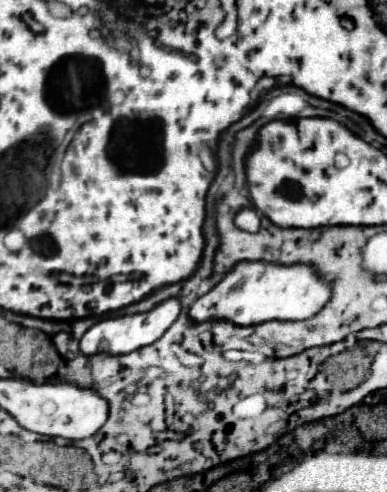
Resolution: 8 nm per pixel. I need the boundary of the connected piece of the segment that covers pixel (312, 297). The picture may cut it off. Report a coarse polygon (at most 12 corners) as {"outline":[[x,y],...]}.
{"outline":[[241,261],[191,305],[241,327],[319,313],[311,265]]}

